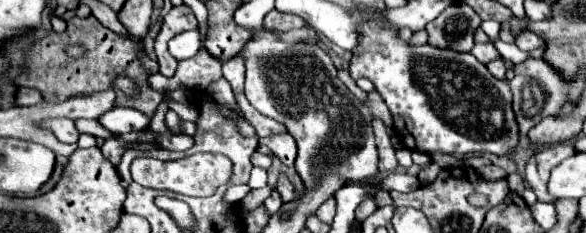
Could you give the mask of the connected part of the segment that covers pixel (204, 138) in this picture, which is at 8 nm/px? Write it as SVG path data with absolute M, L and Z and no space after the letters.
M200 102L196 104L198 110L200 110L200 120L198 120L198 132L196 132L196 146L186 152L186 154L192 154L192 152L220 152L220 154L226 154L230 156L230 160L234 162L234 174L232 174L232 184L246 184L248 178L250 178L250 170L252 170L252 164L250 164L250 156L252 152L256 150L256 138L246 138L242 136L236 126L222 118L220 114L216 114L212 108L208 106L202 106Z

